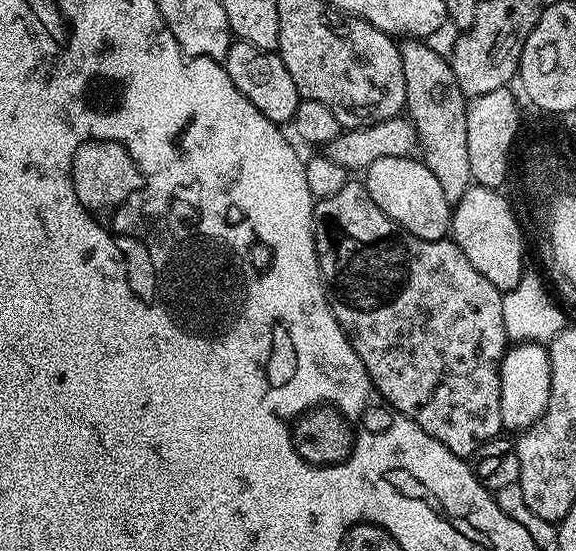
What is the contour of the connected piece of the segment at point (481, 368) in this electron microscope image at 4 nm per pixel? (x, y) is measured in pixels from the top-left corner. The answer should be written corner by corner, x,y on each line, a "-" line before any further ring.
347,182
343,190
331,194
331,198
317,200
313,206
313,237
317,243
317,257
321,267
321,278
325,282
329,305
339,322
339,326
345,332
345,337
351,342
355,354
363,362
367,370
369,380
377,387
379,394
387,401
396,412
402,412
407,418
411,418
424,432
431,434
433,440
443,442
451,454
462,458
472,457
479,446
483,446
485,440
492,440
502,435
501,427
501,360
507,351
507,337
503,326
503,302
498,288
471,262
467,262
467,254
459,250
452,239
424,240
407,230
403,230
394,220
387,218
375,202
371,202
371,194
367,194
364,183

